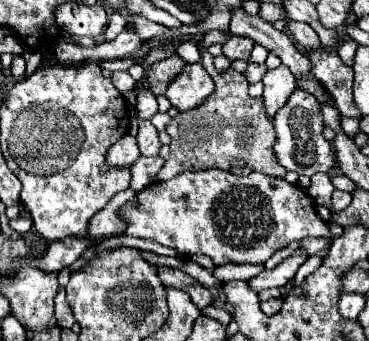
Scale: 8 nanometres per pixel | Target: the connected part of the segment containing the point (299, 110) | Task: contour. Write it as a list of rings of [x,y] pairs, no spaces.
[[[293,92],[291,100],[277,112],[275,120],[275,132],[277,132],[277,142],[273,146],[277,162],[287,168],[295,170],[297,174],[303,176],[313,176],[317,172],[329,172],[335,166],[335,150],[333,144],[325,140],[323,136],[323,114],[319,102],[309,94],[309,92]]]

